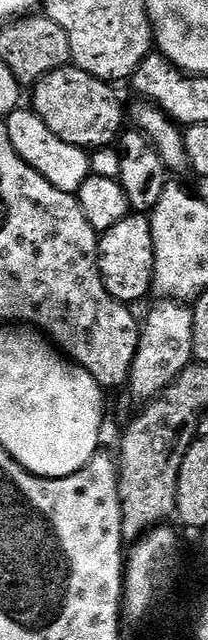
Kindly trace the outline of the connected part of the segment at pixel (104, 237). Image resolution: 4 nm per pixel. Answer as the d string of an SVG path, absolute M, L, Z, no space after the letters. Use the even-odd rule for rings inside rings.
M132 213L112 229L101 232L98 241L98 268L104 289L108 289L116 301L135 305L146 294L151 294L154 286L154 246L152 225L145 214Z

